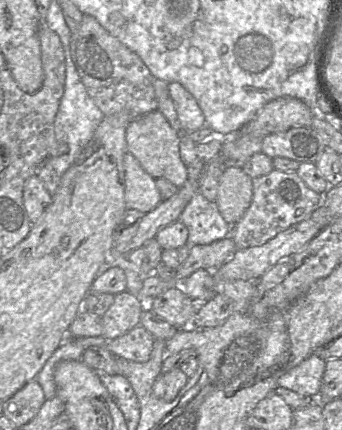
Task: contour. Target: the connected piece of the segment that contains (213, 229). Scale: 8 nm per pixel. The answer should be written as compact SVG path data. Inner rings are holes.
M196 192L179 219L188 229L189 245L208 245L230 234L229 225L221 216L216 202Z

